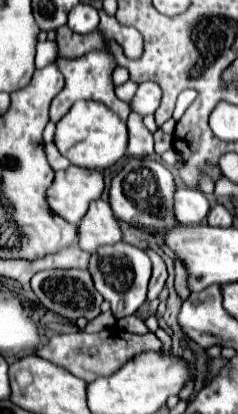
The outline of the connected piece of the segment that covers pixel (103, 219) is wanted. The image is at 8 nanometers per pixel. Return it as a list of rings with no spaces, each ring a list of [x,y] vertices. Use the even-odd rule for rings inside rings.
[[[94,200],[78,226],[78,246],[86,252],[96,252],[100,246],[122,240],[122,230],[106,200]]]

